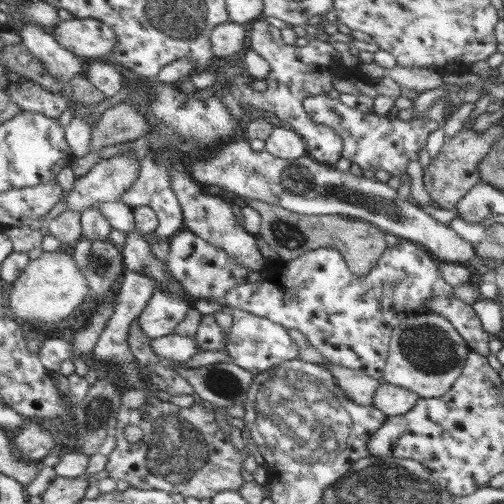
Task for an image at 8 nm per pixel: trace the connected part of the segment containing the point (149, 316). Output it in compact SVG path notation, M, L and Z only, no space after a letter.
M157 291L140 316L145 332L155 340L176 333L176 328L188 318L193 304L172 291Z

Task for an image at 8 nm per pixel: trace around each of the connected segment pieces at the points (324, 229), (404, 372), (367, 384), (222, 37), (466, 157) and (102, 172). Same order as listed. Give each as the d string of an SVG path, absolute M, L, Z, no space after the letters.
M248 199L246 204L262 216L259 233L263 241L278 253L281 261L298 259L302 254L313 249L330 248L342 254L342 259L355 276L367 276L368 272L378 264L380 255L388 248L385 233L371 223L359 219L342 215L300 215L254 199Z
M418 314L403 317L389 342L384 367L384 380L415 392L420 398L440 398L460 376L470 348L454 325L438 314Z
M327 362L324 366L334 375L338 386L356 404L364 406L373 404L374 393L381 385L376 378L364 374L362 370L352 370L332 362Z
M231 20L219 24L211 34L211 48L214 55L219 57L232 56L244 48L246 28Z
M496 122L482 133L463 128L455 136L444 137L440 151L430 159L430 164L423 171L425 189L434 204L438 204L440 209L455 210L457 202L474 184L482 180L482 176L478 174L478 163L488 155L492 143L500 139L500 133L502 133L502 122Z
M127 155L101 159L84 177L77 178L66 196L68 207L84 212L100 202L118 202L134 187L142 173L142 161Z

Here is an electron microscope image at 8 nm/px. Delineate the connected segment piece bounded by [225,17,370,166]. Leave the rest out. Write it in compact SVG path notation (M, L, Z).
M264 17L250 23L250 27L250 48L260 54L270 65L270 72L264 78L266 90L255 90L252 87L252 82L256 82L256 79L245 72L225 80L229 86L230 94L234 96L236 102L239 102L246 118L254 110L276 114L283 124L287 124L287 128L292 129L302 137L307 148L306 156L320 163L335 166L336 162L342 157L342 139L328 125L312 120L304 110L302 101L309 96L332 91L334 78L351 82L350 78L354 78L354 76L364 78L364 80L368 80L370 77L360 72L359 67L347 68L340 63L340 59L336 55L336 49L332 47L331 41L328 41L325 37L315 39L310 36L308 44L298 47L284 43L280 29L270 25Z

